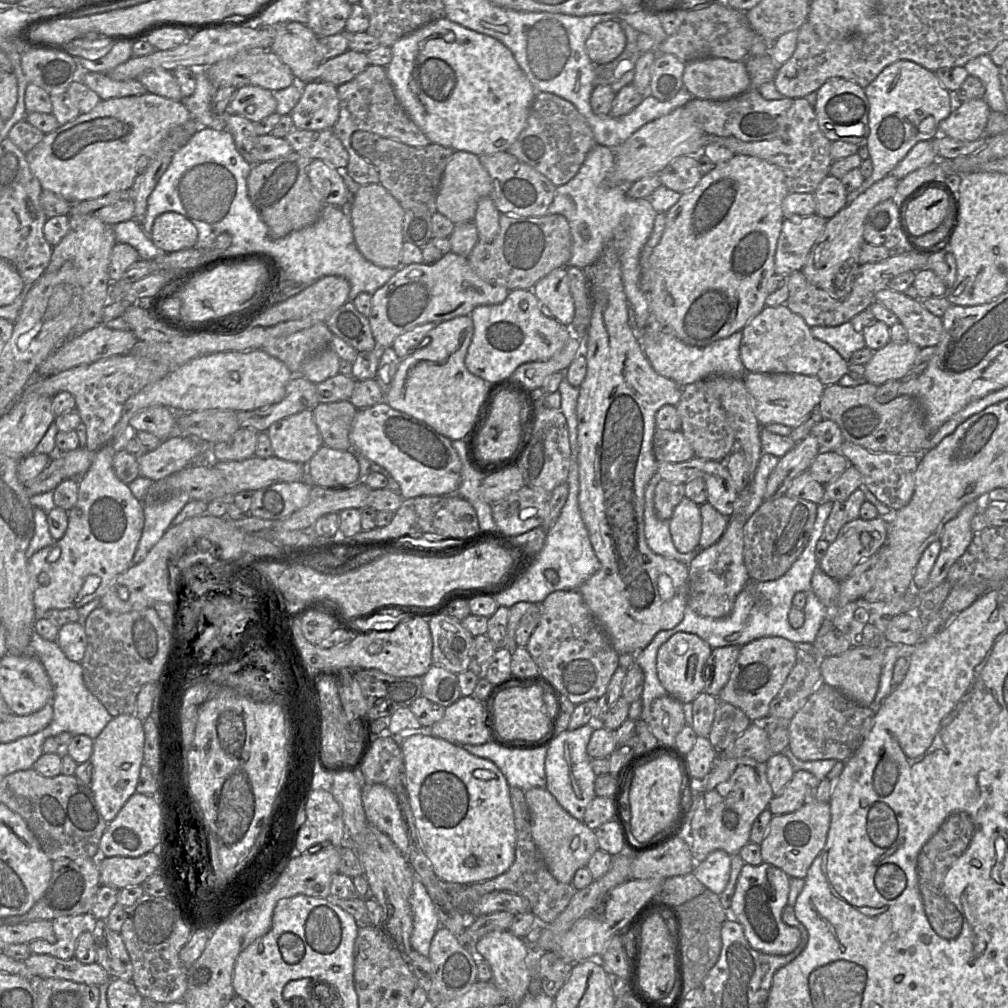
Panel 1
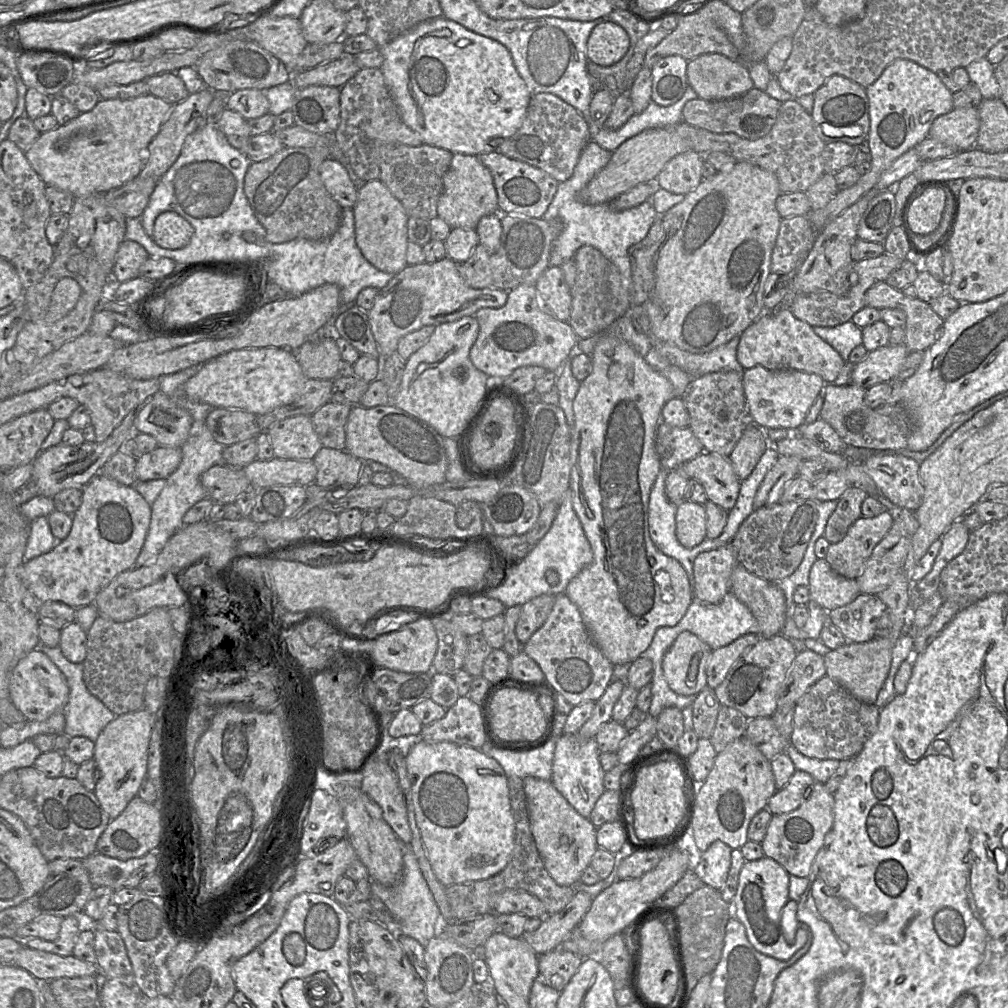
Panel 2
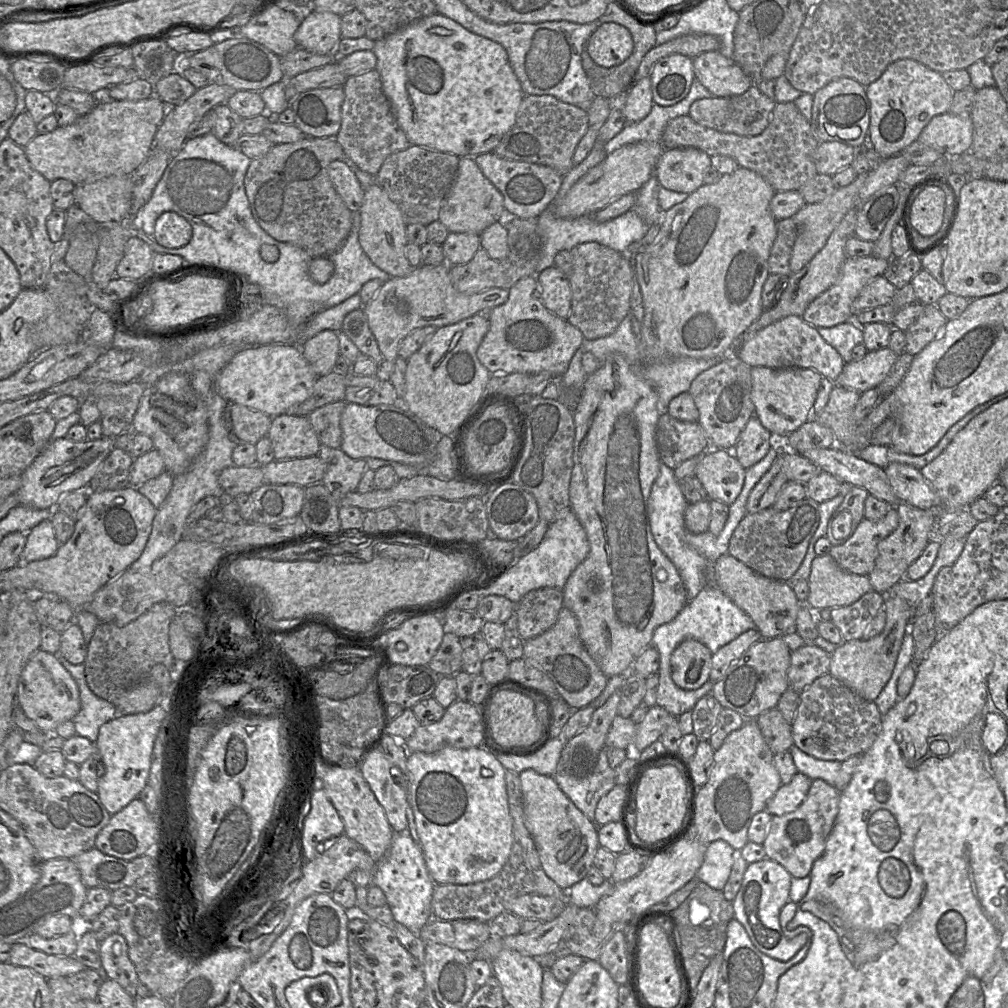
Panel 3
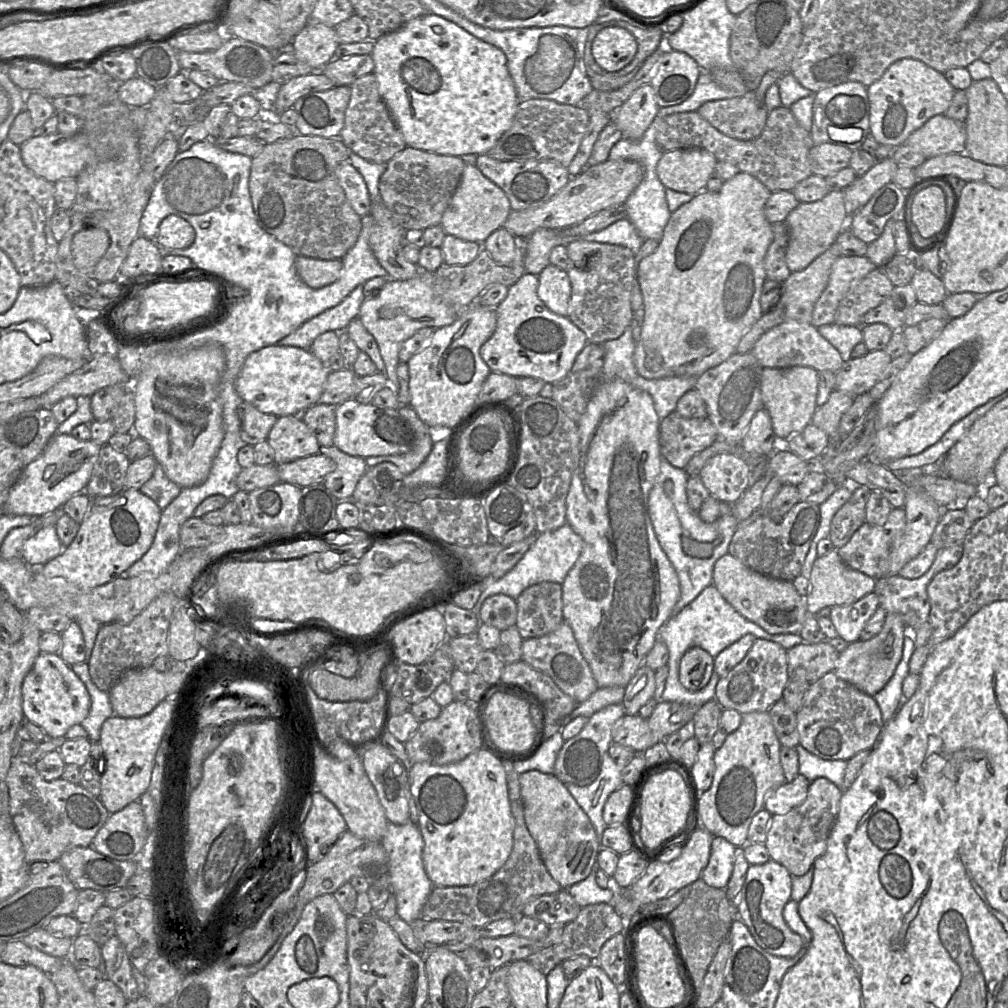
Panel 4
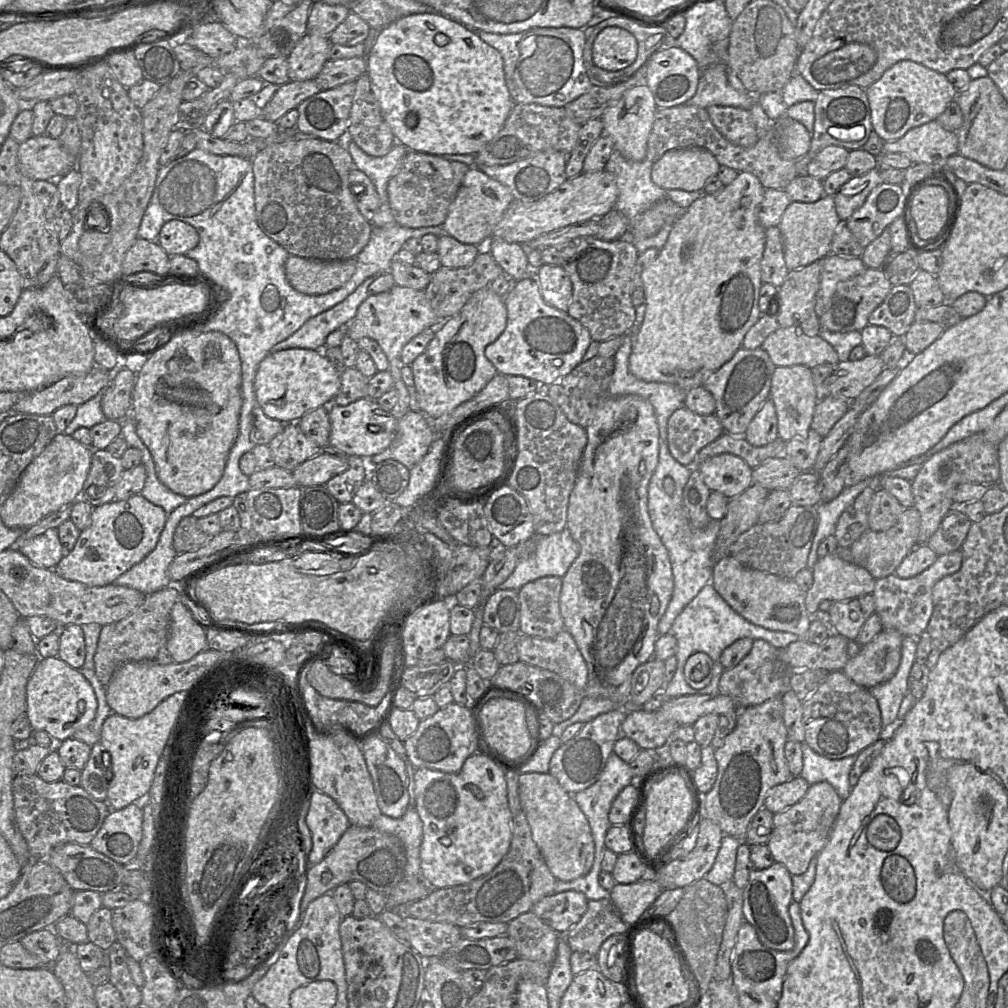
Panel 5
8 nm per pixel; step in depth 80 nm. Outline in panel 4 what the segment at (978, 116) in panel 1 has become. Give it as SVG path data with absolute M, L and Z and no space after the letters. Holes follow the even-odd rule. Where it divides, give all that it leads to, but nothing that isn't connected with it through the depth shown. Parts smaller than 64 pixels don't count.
M938 114L927 120L903 143L922 153L926 159L943 154L965 153L965 121Z

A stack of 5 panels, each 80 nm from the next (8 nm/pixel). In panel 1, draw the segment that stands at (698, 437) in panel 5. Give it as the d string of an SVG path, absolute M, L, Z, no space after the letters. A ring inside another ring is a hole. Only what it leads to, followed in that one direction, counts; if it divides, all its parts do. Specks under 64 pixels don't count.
M656 429L652 446L658 462L680 463L694 457L694 451L681 431Z

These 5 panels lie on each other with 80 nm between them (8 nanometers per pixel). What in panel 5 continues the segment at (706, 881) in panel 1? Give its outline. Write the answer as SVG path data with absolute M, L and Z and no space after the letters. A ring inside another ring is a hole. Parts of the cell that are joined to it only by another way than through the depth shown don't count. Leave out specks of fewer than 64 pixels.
M724 835L715 862L703 878L715 885L725 885L727 882L733 881L740 842L735 837Z

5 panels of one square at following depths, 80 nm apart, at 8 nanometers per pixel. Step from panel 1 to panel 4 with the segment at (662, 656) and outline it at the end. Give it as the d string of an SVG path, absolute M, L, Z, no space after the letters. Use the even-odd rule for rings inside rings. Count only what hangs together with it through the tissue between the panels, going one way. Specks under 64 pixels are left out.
M700 647L688 649L679 663L679 681L689 691L699 691L714 672L714 658Z

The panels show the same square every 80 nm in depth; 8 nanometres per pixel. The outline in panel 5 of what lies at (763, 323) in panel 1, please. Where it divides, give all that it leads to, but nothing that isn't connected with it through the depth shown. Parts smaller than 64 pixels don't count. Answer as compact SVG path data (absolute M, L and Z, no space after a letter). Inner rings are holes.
M798 327L781 328L764 340L761 348L765 350L773 364L777 367L804 365L810 369L825 363L837 365L840 360L834 348L819 335L810 337Z

